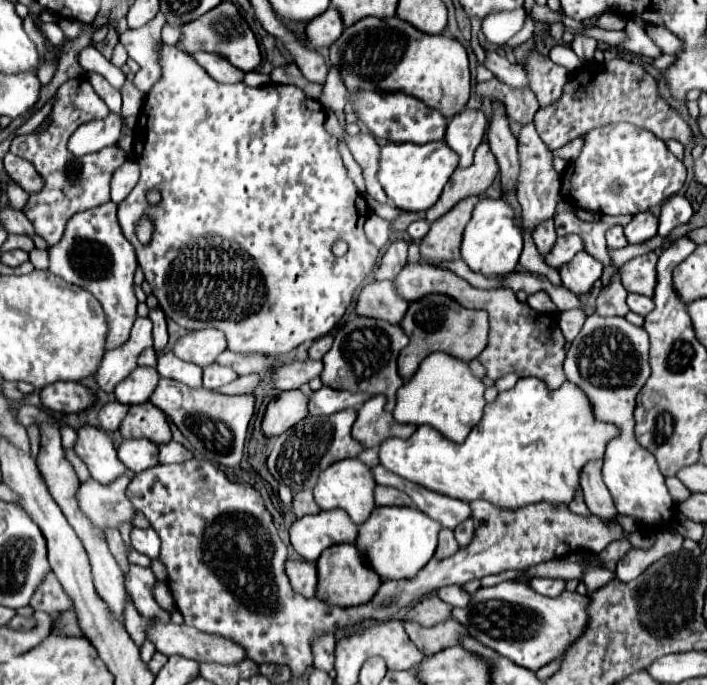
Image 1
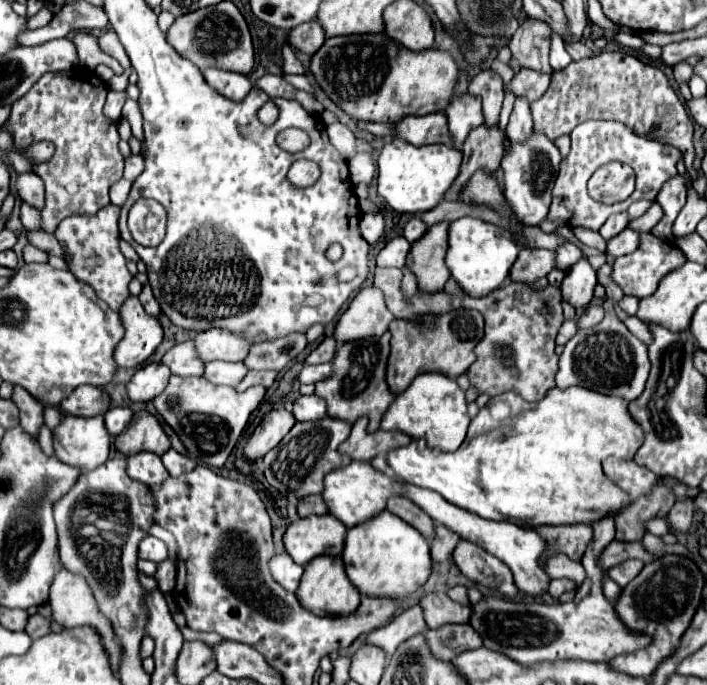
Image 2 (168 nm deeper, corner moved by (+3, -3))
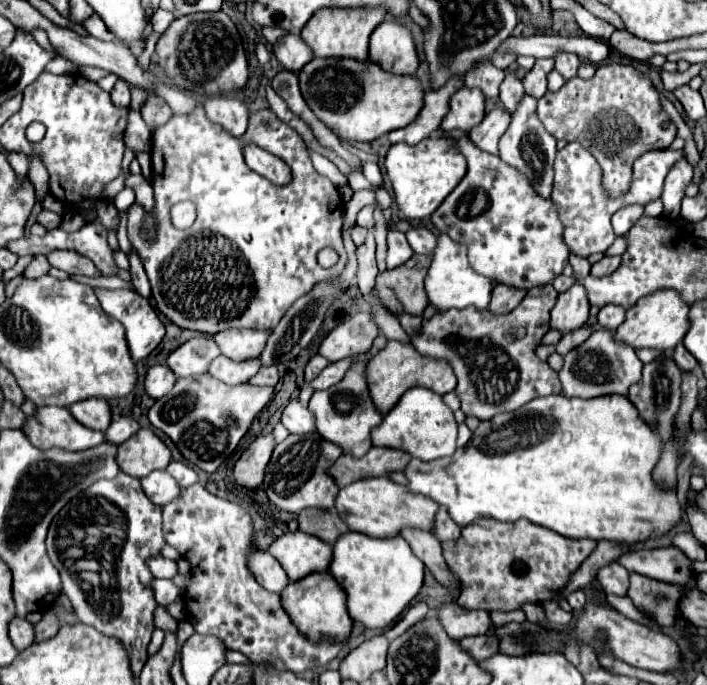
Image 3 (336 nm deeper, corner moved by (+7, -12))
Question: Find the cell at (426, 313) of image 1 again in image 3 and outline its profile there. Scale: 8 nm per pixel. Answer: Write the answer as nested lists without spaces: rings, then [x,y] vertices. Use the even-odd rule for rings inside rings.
[[[389,340],[387,346],[377,356],[373,356],[373,360],[369,362],[369,392],[371,392],[373,402],[377,404],[377,410],[381,414],[387,414],[397,404],[397,400],[409,388],[413,388],[417,384],[443,396],[443,394],[455,390],[457,376],[447,360],[423,356],[413,348],[413,344],[403,344],[397,340]]]

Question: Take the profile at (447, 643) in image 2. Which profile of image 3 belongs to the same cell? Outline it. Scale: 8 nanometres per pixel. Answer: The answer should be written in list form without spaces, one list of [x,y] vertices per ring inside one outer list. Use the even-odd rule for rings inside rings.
[[[467,636],[457,642],[469,656],[473,656],[477,662],[485,660],[493,654],[497,654],[497,644],[489,640],[489,636]]]

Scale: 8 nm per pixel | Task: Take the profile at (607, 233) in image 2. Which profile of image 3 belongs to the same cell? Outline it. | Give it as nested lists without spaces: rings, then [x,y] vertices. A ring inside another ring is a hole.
[[[625,206],[619,212],[615,212],[611,218],[615,236],[625,236],[641,216],[643,216],[643,206]]]

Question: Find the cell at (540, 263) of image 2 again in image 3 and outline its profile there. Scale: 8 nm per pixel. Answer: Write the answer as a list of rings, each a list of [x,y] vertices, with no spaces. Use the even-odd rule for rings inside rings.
[[[497,284],[497,288],[493,288],[493,300],[489,304],[491,312],[509,312],[513,310],[523,298],[525,298],[527,290],[525,288],[515,288],[509,284]]]

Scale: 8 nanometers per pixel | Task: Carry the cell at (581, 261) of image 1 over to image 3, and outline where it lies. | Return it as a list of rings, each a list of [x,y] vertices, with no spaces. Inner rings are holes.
[[[575,282],[567,292],[559,294],[555,308],[551,310],[551,328],[571,332],[581,328],[589,318],[587,290]]]

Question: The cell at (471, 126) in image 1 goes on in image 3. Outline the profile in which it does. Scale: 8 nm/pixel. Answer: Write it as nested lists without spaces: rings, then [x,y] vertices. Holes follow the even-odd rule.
[[[461,88],[451,96],[449,102],[449,112],[445,120],[441,122],[443,132],[451,130],[461,130],[469,132],[477,124],[481,124],[485,116],[485,98],[481,96],[481,90],[477,88]]]

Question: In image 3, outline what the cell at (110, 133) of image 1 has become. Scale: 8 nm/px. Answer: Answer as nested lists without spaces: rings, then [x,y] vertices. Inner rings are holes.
[[[119,80],[119,82],[115,84],[115,88],[111,90],[111,100],[113,100],[113,104],[115,104],[117,108],[129,108],[129,104],[131,104],[131,92],[129,92],[127,82]]]

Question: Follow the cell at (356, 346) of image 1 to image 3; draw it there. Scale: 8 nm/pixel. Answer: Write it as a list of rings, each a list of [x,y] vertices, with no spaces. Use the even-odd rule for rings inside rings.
[[[381,334],[375,340],[371,354],[353,356],[353,364],[339,384],[335,384],[327,390],[321,390],[321,392],[313,392],[313,396],[309,400],[309,410],[317,418],[317,432],[321,436],[325,436],[325,440],[339,444],[345,452],[351,452],[355,458],[361,458],[371,448],[371,430],[383,420],[381,412],[375,408],[375,404],[371,400],[365,370],[367,370],[367,362],[385,346],[385,342],[387,342],[387,338]]]

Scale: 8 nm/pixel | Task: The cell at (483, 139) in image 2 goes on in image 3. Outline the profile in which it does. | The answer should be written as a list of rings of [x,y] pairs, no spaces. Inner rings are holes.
[[[501,106],[491,108],[485,114],[483,122],[477,128],[473,128],[473,132],[469,132],[471,142],[477,148],[497,156],[499,154],[499,140],[505,134],[505,130],[509,128],[509,120],[511,118],[509,118],[509,112],[505,112],[505,108],[501,108]]]

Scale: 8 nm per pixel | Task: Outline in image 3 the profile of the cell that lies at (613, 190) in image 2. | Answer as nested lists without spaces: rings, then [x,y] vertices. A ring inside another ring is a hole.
[[[601,64],[591,80],[571,78],[557,92],[537,100],[537,116],[557,140],[579,142],[589,148],[603,170],[603,186],[611,196],[621,196],[631,184],[631,164],[649,150],[669,148],[677,138],[677,126],[661,104],[653,80],[631,64]]]

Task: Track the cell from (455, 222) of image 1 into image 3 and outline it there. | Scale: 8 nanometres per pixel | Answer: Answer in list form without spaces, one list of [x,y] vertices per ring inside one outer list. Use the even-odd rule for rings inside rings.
[[[433,254],[427,256],[411,256],[401,268],[381,272],[377,276],[375,292],[387,304],[393,314],[409,312],[421,316],[423,310],[429,306],[429,298],[423,286],[427,270],[431,266]],[[401,304],[401,306],[399,306]]]

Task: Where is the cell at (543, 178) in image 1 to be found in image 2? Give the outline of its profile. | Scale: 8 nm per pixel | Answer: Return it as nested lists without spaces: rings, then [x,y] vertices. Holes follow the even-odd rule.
[[[517,97],[513,103],[513,111],[507,125],[507,137],[509,141],[523,141],[533,131],[533,119],[529,111],[529,101]]]

